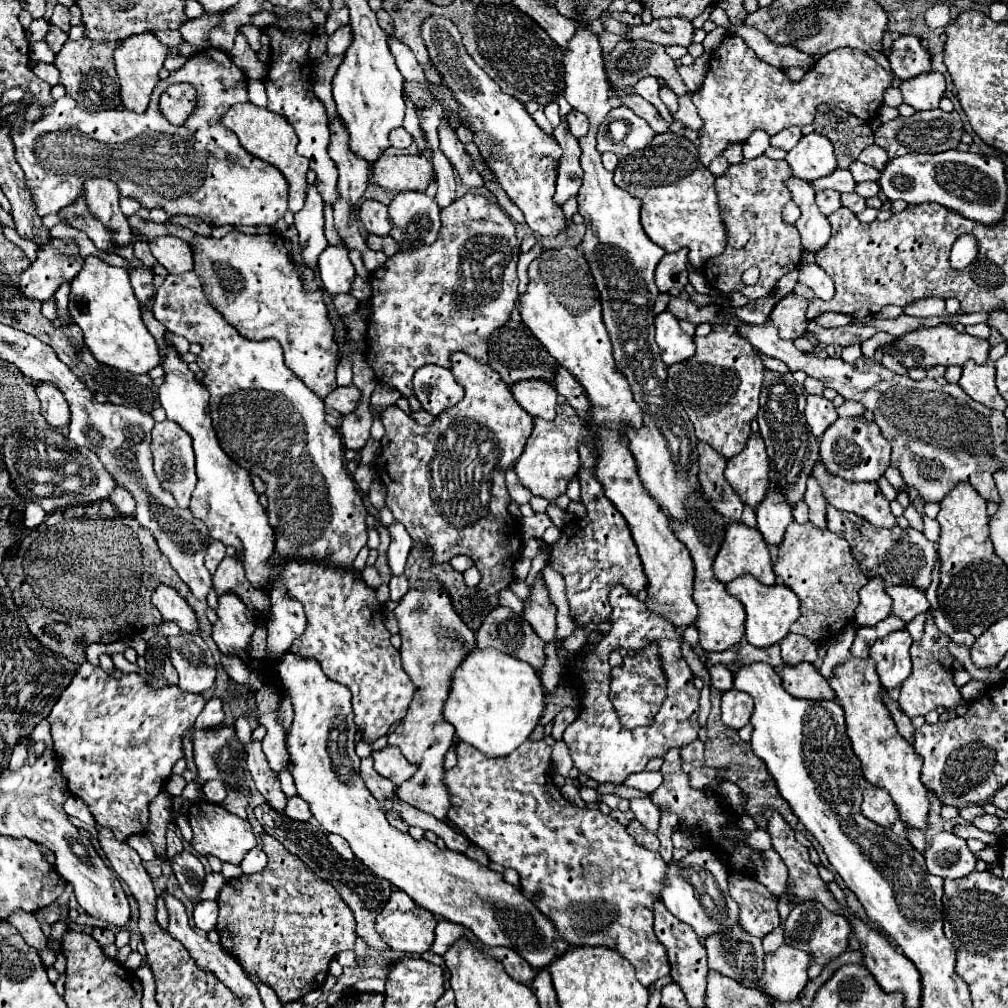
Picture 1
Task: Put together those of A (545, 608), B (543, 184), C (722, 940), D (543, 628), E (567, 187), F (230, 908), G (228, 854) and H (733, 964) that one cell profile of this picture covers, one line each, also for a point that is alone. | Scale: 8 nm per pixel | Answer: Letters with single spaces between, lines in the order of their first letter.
A D
B
C H
E
F
G

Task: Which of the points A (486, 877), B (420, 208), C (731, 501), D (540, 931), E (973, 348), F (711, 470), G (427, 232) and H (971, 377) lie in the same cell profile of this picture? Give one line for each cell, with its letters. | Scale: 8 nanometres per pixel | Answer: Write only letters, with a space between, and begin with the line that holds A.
A D
B G
C F
E
H

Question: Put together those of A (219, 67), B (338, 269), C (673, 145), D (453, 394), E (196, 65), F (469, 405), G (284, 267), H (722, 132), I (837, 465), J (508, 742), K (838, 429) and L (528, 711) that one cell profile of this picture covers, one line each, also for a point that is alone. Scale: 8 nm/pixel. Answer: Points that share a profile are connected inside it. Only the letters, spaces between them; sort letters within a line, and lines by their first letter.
A E
B
C
D
F
G
H
I K
J L

